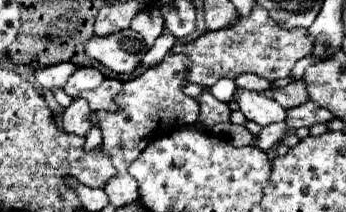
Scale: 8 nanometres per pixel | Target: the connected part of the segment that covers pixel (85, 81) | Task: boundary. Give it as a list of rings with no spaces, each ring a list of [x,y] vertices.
[[[80,67],[80,69],[68,79],[64,91],[66,91],[72,99],[76,99],[80,91],[84,91],[84,89],[96,89],[102,81],[104,81],[104,73],[102,73],[102,71],[98,71],[98,69],[94,69],[94,67]]]

